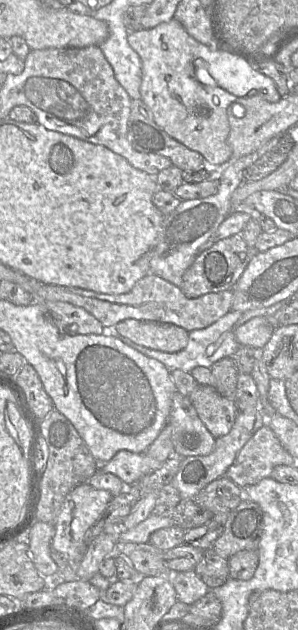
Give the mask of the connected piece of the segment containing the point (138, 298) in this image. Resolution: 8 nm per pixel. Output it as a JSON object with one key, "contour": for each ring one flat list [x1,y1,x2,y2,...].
{"contour":[[149,273,125,294,101,294,81,288,44,284,30,279,30,293,37,301,68,302,81,307,93,315,105,329,114,326,126,319,167,323,180,326,187,332,204,329,221,319,231,311,233,291,227,290,218,293,209,293,195,299,188,299,180,287]]}

